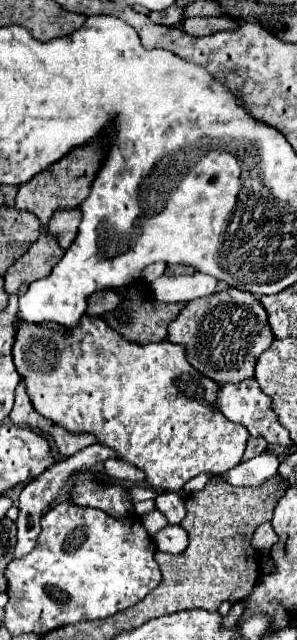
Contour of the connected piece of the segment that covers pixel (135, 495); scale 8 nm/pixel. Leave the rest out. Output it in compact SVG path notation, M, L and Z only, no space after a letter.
M130 487L128 495L132 501L146 501L146 499L154 499L158 493L154 489L148 489L148 487L146 489L144 487Z

